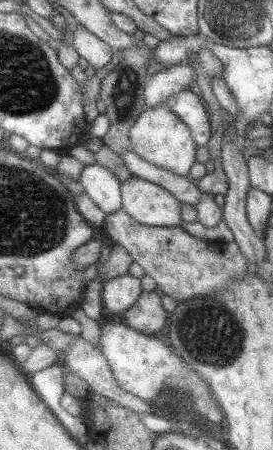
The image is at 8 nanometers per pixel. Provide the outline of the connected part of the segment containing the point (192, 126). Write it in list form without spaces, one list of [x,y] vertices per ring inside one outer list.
[[[185,88],[167,98],[164,103],[188,127],[196,146],[206,145],[210,125],[200,97]]]

